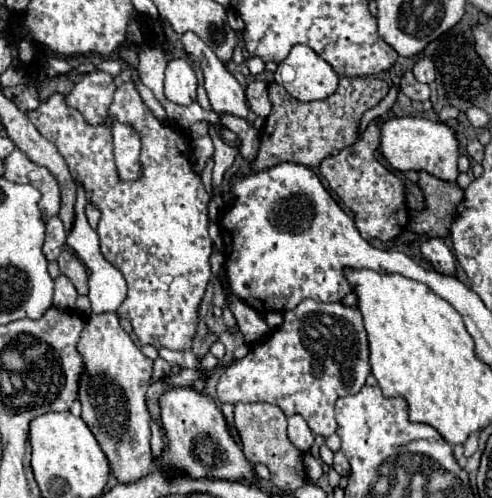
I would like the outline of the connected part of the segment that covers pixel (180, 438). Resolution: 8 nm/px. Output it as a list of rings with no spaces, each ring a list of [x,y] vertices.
[[[175,388],[161,396],[161,422],[165,428],[167,446],[157,460],[159,468],[181,470],[193,478],[223,478],[223,480],[253,480],[253,466],[243,456],[237,442],[231,438],[225,418],[217,404],[207,394],[197,394],[193,388]]]

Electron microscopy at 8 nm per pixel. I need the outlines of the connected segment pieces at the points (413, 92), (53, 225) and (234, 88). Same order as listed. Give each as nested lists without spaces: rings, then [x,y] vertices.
[[[407,70],[403,76],[401,76],[401,82],[399,82],[399,90],[411,98],[411,100],[417,100],[417,102],[423,102],[429,98],[429,86],[427,84],[421,84],[411,70]]]
[[[59,216],[49,218],[49,220],[47,220],[45,246],[43,246],[43,252],[45,252],[47,260],[57,260],[57,256],[59,256],[61,250],[65,248],[65,240],[67,240],[67,232],[65,232],[63,222],[59,220]]]
[[[185,32],[181,42],[185,52],[201,65],[205,90],[213,110],[217,114],[247,118],[249,108],[245,104],[245,90],[224,64],[217,60],[213,50],[193,32]]]

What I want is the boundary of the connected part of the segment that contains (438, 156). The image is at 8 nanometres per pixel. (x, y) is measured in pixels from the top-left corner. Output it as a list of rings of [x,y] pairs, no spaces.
[[[393,116],[381,124],[379,148],[381,148],[381,154],[395,170],[401,170],[401,172],[425,170],[431,176],[445,182],[455,182],[459,176],[457,138],[455,138],[455,132],[443,122],[433,122],[425,118],[413,118],[413,116],[403,116],[403,118]]]

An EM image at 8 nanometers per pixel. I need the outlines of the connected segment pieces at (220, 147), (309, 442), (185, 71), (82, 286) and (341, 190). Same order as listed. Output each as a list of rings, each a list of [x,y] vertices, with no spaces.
[[[209,124],[209,136],[211,136],[213,144],[215,144],[215,154],[213,154],[213,160],[215,160],[215,168],[213,168],[213,192],[219,192],[219,184],[223,180],[223,174],[233,164],[237,148],[227,146],[221,140],[221,134],[217,132],[217,128],[211,126],[211,124]]]
[[[299,414],[291,416],[291,418],[289,418],[289,428],[287,428],[287,432],[289,432],[289,440],[291,440],[301,452],[307,452],[307,450],[313,446],[315,436],[313,436],[311,428],[307,426],[307,422],[303,420],[303,416],[299,416]]]
[[[173,60],[167,64],[165,96],[179,106],[189,106],[197,100],[197,76],[187,60]]]
[[[63,252],[57,262],[61,268],[61,274],[65,274],[73,282],[77,292],[87,294],[87,268],[83,266],[83,262],[73,252]]]
[[[373,120],[359,142],[341,150],[337,156],[325,158],[319,166],[319,172],[329,182],[333,192],[343,200],[343,204],[355,214],[355,226],[359,234],[365,240],[379,238],[381,242],[387,242],[401,234],[409,222],[409,216],[403,196],[403,182],[375,160],[375,146],[379,146],[379,124]]]

